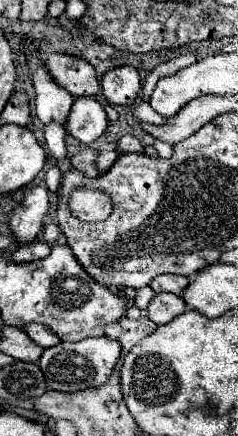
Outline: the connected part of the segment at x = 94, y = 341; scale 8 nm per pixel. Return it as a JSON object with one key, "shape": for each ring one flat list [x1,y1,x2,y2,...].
{"shape":[[97,336,97,338,79,340,79,342,59,342,57,346,45,348,37,364,43,370,51,390,77,392,77,390,105,384,109,380,113,366,119,360,119,354,121,354,121,344,117,340,111,340,107,336]]}

